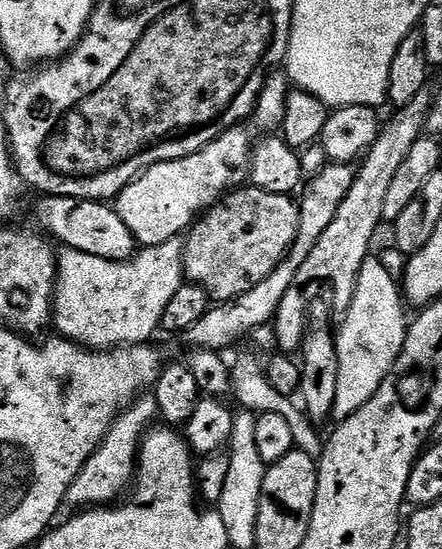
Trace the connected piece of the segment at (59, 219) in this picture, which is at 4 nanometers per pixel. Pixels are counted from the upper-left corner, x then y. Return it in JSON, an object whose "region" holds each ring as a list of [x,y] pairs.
{"region":[[[47,195],[38,200],[33,207],[33,215],[42,227],[40,230],[46,236],[54,235],[61,245],[79,253],[91,253],[91,257],[103,257],[103,261],[122,263],[137,254],[137,239],[127,225],[123,225],[123,217],[119,217],[116,206],[96,199],[68,199],[58,195]]]}

